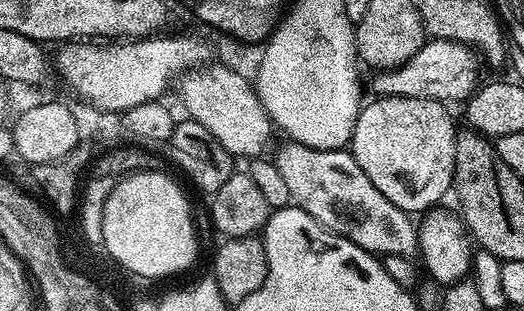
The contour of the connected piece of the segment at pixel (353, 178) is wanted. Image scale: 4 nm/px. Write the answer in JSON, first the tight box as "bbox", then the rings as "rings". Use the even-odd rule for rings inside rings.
{"bbox":[276,142,419,259],"rings":[[[286,142],[282,152],[276,156],[276,162],[288,185],[290,202],[304,209],[320,225],[334,231],[340,237],[360,245],[360,249],[379,257],[399,255],[405,259],[414,259],[419,254],[418,228],[415,220],[407,212],[401,211],[360,169],[353,155],[346,149],[316,149],[302,143]]]}

